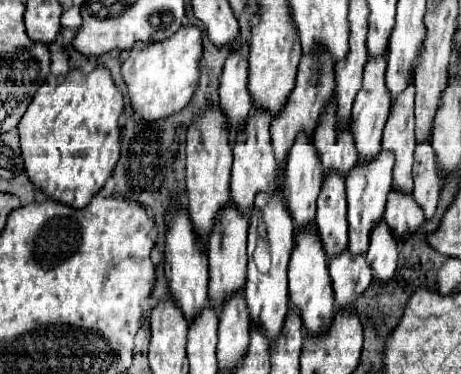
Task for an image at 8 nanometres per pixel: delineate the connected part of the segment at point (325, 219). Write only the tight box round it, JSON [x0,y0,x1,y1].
[315,173,347,253]

